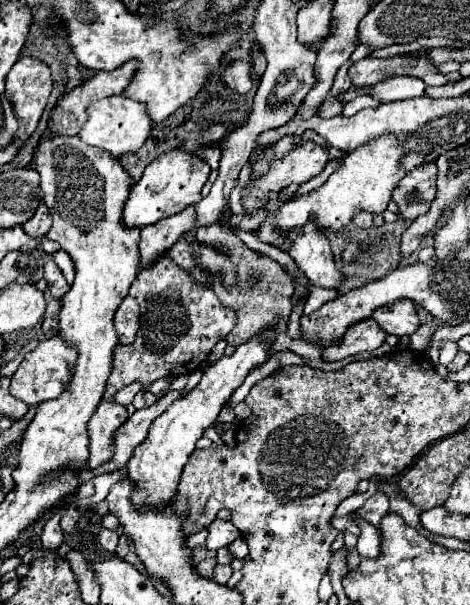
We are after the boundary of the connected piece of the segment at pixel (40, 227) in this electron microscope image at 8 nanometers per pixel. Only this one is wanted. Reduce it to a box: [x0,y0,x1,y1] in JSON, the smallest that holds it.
[22,203,52,237]

